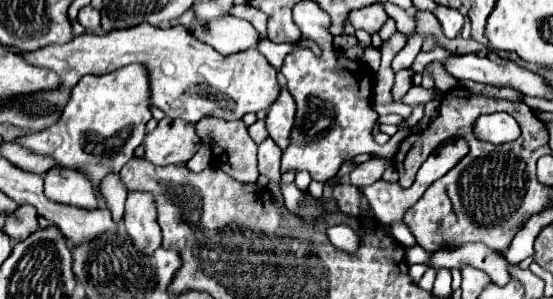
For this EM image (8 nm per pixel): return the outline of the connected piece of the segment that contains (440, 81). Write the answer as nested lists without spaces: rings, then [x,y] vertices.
[[[439,61],[427,63],[423,71],[425,71],[425,73],[431,71],[431,77],[433,77],[433,81],[435,81],[435,87],[439,87],[443,93],[447,93],[447,91],[451,91],[451,89],[455,89],[455,87],[459,85],[459,81],[451,79],[451,75],[447,75],[447,73],[443,71],[443,67],[439,67]]]

